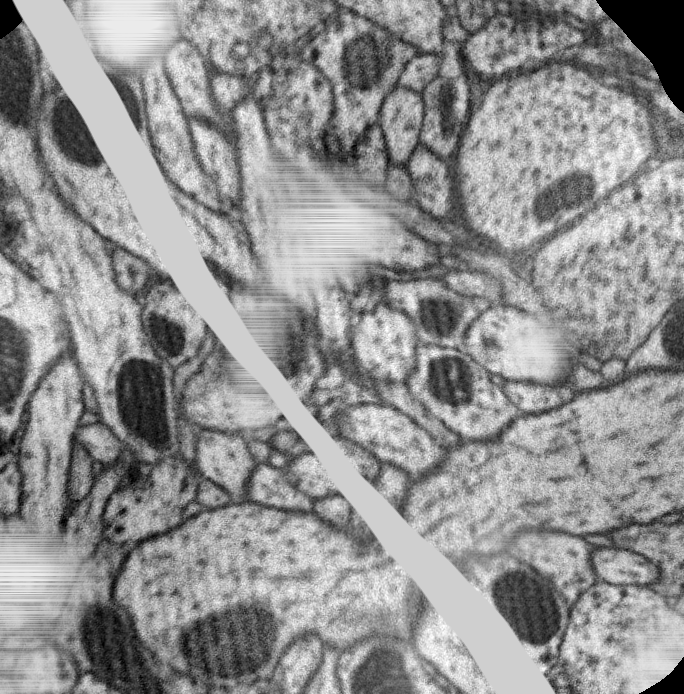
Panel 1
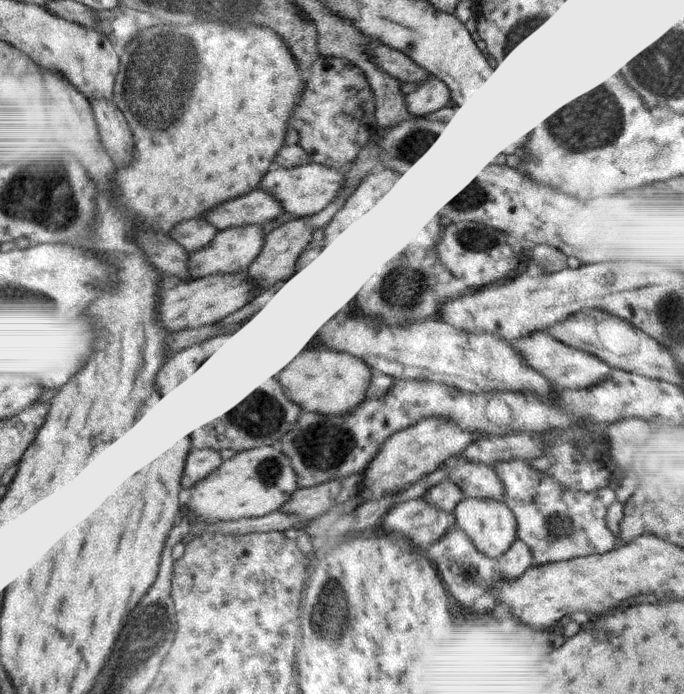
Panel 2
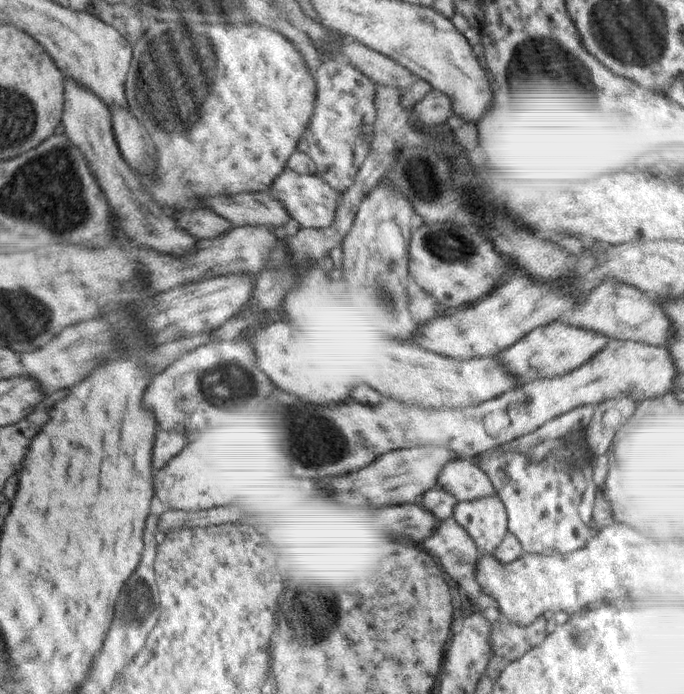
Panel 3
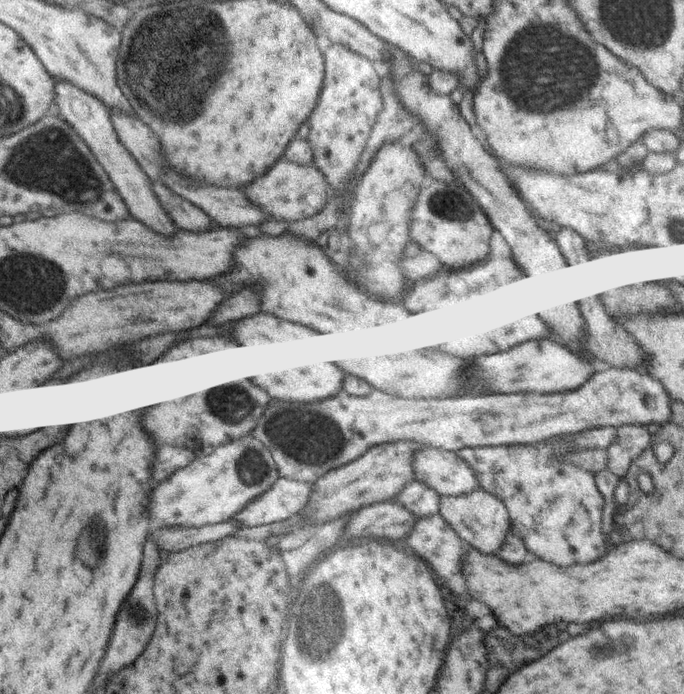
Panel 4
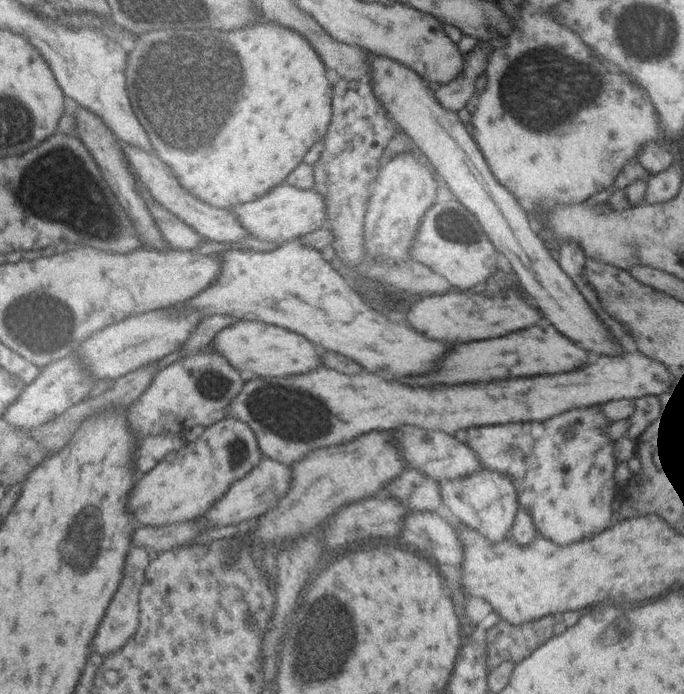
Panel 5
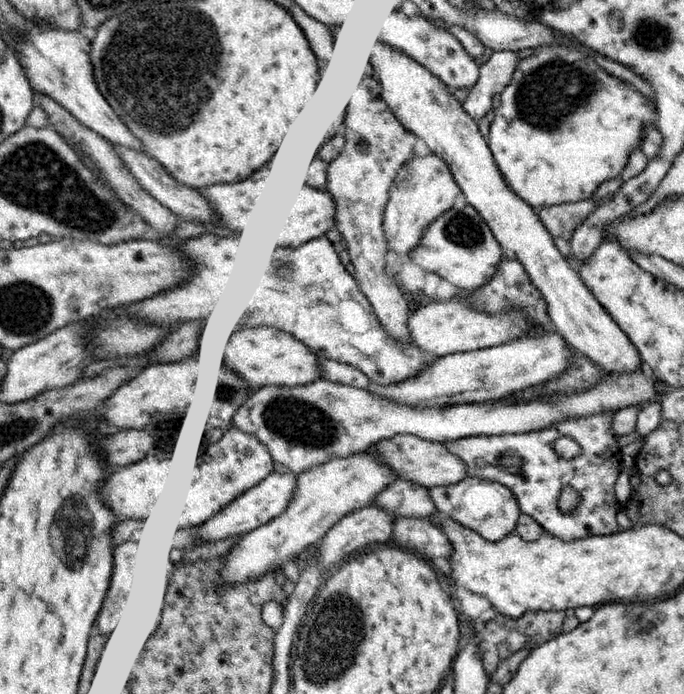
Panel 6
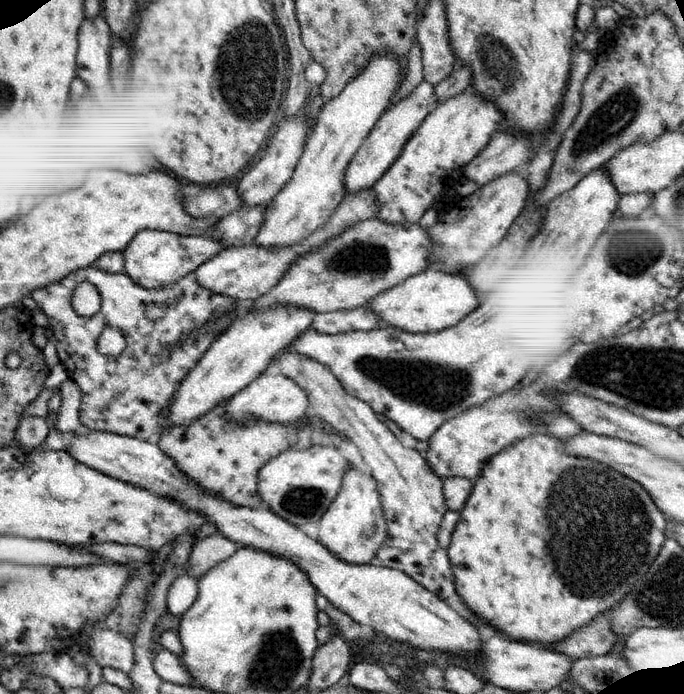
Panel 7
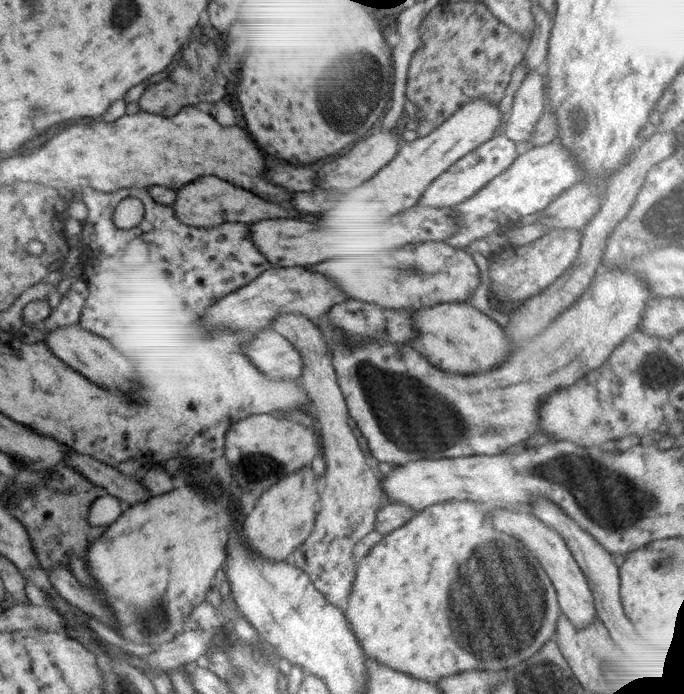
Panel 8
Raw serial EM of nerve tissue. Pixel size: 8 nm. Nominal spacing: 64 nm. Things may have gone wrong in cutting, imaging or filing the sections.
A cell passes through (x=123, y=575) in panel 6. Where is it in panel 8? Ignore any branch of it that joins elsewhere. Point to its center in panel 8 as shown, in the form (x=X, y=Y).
(x=528, y=108)

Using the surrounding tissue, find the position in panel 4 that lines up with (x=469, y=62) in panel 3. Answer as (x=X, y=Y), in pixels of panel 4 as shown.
(x=464, y=45)

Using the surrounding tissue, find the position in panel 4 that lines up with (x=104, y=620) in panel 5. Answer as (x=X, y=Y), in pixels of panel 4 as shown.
(x=117, y=627)

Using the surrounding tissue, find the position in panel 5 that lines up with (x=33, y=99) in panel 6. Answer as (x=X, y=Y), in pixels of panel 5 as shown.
(x=66, y=104)

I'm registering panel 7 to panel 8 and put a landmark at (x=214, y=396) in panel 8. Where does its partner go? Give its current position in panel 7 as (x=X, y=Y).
(x=235, y=453)

